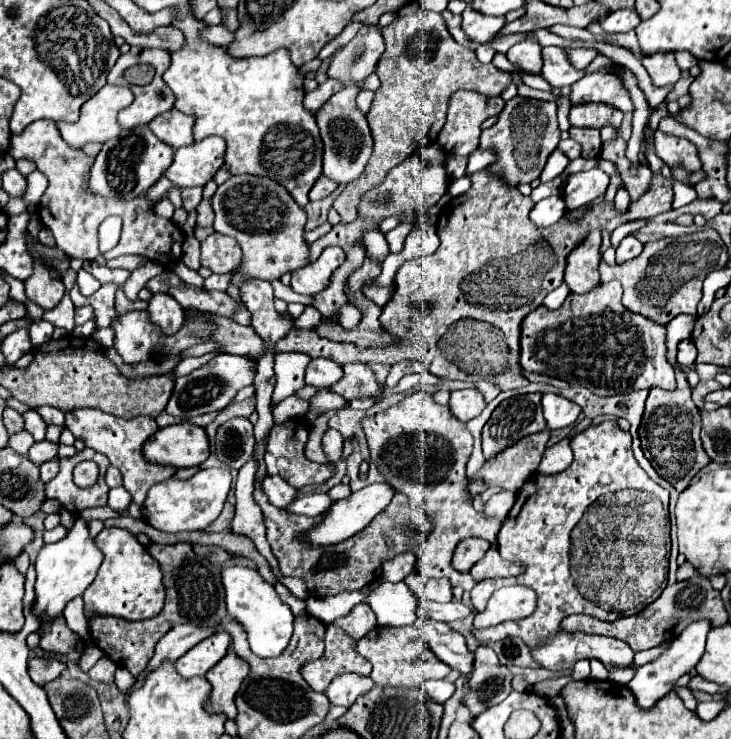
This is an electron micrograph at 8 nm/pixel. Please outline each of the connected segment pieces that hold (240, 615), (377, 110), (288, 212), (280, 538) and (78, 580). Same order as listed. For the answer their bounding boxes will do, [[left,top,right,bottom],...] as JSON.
[[222,566,294,658],[334,8,512,224],[212,176,310,286],[254,484,424,598],[34,520,102,624]]

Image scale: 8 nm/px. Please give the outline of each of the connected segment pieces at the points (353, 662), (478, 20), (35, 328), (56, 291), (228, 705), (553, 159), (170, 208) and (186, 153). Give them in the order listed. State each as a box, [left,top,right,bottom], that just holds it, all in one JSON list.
[[300,624,370,692],[462,6,506,44],[30,320,54,346],[26,262,64,310],[206,650,250,718],[540,148,568,182],[154,197,174,219],[164,136,226,188]]

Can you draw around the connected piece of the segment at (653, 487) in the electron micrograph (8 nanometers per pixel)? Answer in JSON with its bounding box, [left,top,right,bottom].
[472,420,668,648]

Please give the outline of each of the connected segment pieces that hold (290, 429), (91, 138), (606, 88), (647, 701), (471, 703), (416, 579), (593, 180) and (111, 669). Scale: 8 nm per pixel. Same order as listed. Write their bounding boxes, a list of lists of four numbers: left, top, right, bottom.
[[264,420,334,488],[58,84,132,148],[570,70,634,112],[626,620,710,708],[462,646,512,718],[404,572,452,602],[564,168,610,210],[88,656,118,682]]

